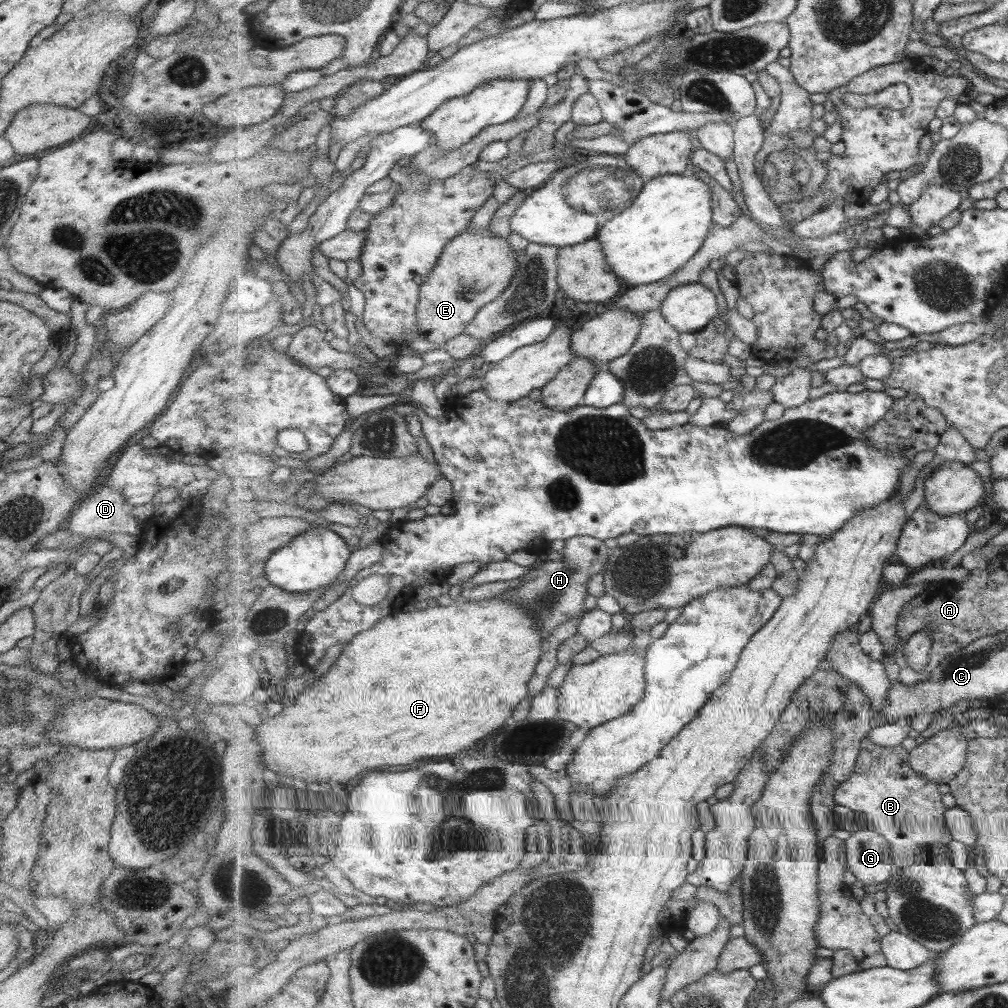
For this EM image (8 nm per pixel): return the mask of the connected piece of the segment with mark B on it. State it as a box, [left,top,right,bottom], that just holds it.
[837,736,953,868]

